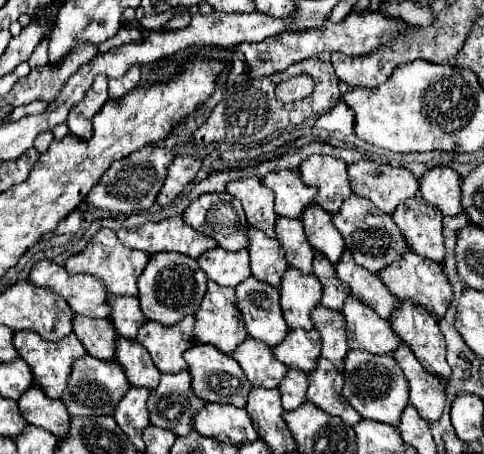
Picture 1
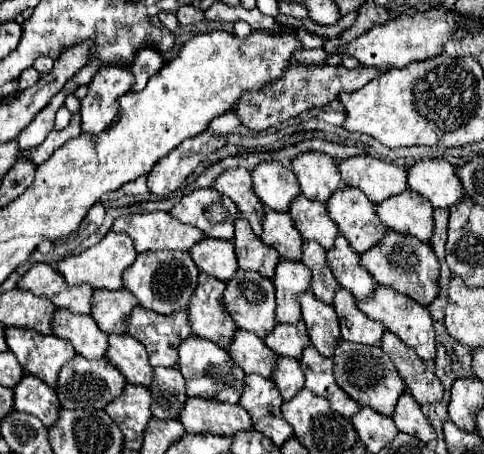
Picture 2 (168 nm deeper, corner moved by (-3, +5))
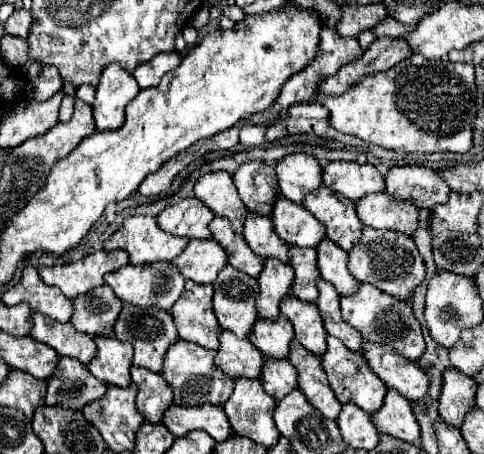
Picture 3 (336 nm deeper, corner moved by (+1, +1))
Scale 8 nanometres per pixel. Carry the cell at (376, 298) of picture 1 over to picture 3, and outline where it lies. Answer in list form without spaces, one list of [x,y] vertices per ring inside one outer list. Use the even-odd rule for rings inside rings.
[[[327,237],[321,239],[315,251],[317,251],[317,269],[321,279],[329,281],[339,295],[355,293],[359,281],[355,281],[355,277],[351,277],[351,273],[347,271],[347,253]]]

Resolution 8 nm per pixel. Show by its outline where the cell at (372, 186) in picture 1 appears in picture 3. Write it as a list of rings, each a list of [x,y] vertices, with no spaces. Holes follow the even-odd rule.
[[[331,161],[323,169],[323,185],[351,201],[359,201],[359,197],[367,193],[385,191],[383,175],[377,167],[357,161]]]

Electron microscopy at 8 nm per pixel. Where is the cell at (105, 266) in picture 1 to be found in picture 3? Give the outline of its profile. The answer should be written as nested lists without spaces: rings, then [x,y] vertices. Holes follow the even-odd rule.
[[[95,251],[69,265],[39,267],[37,271],[43,283],[59,287],[63,295],[71,299],[89,293],[89,289],[105,285],[103,277],[127,263],[127,253],[123,251]]]

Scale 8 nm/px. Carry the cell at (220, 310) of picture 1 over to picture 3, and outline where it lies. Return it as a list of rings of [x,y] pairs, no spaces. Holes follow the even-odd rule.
[[[185,281],[185,289],[183,289],[181,297],[177,299],[177,303],[173,305],[171,317],[175,321],[179,337],[183,341],[193,341],[193,343],[207,347],[207,349],[219,349],[217,339],[219,339],[221,327],[219,327],[217,317],[213,313],[211,299],[213,299],[213,287],[211,285],[199,285],[199,283],[193,283],[193,281]]]

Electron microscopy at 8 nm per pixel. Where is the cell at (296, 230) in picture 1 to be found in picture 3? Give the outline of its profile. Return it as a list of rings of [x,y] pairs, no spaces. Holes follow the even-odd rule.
[[[249,213],[243,225],[243,237],[249,243],[251,251],[259,257],[275,257],[287,263],[287,243],[281,241],[271,225],[269,217]]]

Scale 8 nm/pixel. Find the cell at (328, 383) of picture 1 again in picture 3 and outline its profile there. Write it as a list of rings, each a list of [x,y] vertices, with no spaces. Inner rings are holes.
[[[293,339],[289,347],[289,361],[297,369],[297,385],[305,393],[307,401],[327,419],[335,419],[339,415],[341,403],[337,401],[325,373],[321,371],[319,357],[307,353],[307,349],[303,349],[299,341]]]

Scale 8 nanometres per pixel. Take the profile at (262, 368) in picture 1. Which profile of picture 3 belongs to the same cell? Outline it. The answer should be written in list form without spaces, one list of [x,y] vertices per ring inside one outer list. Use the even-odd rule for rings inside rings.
[[[221,331],[215,365],[233,379],[259,379],[263,355],[249,339],[239,339],[231,331]]]

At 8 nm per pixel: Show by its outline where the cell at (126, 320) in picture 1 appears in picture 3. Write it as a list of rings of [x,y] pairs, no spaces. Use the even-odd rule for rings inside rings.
[[[107,285],[97,287],[87,295],[79,295],[75,299],[71,299],[71,303],[73,303],[71,325],[77,331],[87,333],[91,337],[111,335],[113,325],[123,307],[119,297]]]

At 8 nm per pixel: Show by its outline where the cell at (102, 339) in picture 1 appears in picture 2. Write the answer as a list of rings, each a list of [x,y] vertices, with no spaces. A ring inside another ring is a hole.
[[[57,309],[53,317],[53,333],[71,341],[75,351],[87,359],[101,359],[107,351],[107,333],[99,329],[91,315]]]

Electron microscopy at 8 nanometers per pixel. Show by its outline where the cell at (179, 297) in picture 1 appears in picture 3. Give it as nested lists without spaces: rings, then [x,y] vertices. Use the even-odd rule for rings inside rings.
[[[157,261],[157,263],[149,263],[149,265],[137,265],[137,267],[135,265],[125,265],[123,269],[107,273],[105,285],[109,285],[115,291],[115,295],[119,295],[119,299],[123,303],[131,303],[131,305],[139,305],[139,307],[155,305],[159,309],[169,311],[171,305],[183,293],[185,279],[171,263]]]

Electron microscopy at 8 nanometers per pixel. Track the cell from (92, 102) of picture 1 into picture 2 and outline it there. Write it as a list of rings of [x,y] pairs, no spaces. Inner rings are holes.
[[[107,65],[87,87],[87,95],[81,99],[81,129],[97,135],[113,123],[119,109],[117,97],[131,89],[131,71]]]

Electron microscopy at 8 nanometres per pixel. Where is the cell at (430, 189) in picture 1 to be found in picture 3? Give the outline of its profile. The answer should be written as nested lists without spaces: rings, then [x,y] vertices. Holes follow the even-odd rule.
[[[405,165],[391,167],[385,175],[385,191],[397,199],[411,201],[413,205],[433,209],[439,203],[447,203],[449,187],[441,181],[441,175],[429,167]]]

